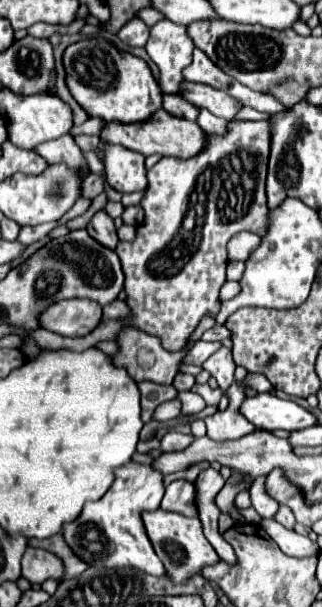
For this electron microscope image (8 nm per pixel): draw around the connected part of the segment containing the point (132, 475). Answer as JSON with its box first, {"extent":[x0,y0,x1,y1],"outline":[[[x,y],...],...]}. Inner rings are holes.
{"extent":[63,461,165,577],"outline":[[[129,461],[123,467],[117,467],[113,475],[115,481],[105,497],[95,503],[87,503],[79,519],[63,527],[63,537],[69,547],[89,565],[137,567],[149,575],[163,577],[165,567],[155,555],[141,521],[143,509],[157,509],[161,503],[161,497],[165,493],[163,473],[153,469],[151,465]]]}

